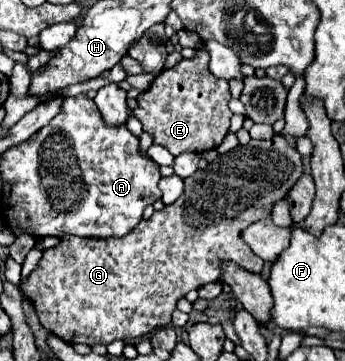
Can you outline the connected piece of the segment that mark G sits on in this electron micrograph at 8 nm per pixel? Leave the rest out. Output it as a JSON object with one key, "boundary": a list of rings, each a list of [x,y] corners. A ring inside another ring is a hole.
{"boundary":[[[273,135],[269,141],[249,141],[233,151],[213,159],[207,169],[197,169],[193,177],[187,177],[185,193],[163,211],[153,213],[151,219],[141,221],[125,237],[111,239],[81,239],[63,237],[55,249],[47,249],[19,289],[35,305],[39,323],[59,339],[67,343],[85,345],[109,345],[117,339],[131,341],[145,337],[159,327],[171,323],[171,313],[177,301],[191,289],[199,289],[205,283],[219,281],[223,277],[223,263],[235,263],[245,271],[259,273],[263,259],[259,259],[249,245],[241,239],[245,227],[259,219],[267,219],[273,203],[285,199],[291,187],[303,175],[303,161],[299,151],[283,137]]]}

